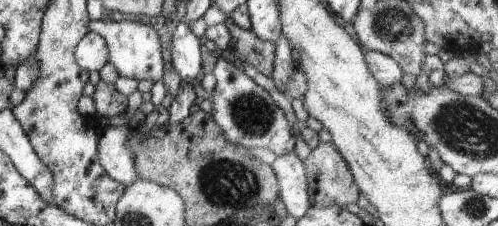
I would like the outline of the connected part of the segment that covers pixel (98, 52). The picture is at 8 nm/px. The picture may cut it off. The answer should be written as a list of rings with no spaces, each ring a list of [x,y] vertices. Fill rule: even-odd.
[[[89,31],[76,45],[75,58],[84,71],[100,71],[109,62],[105,39],[100,34]]]

